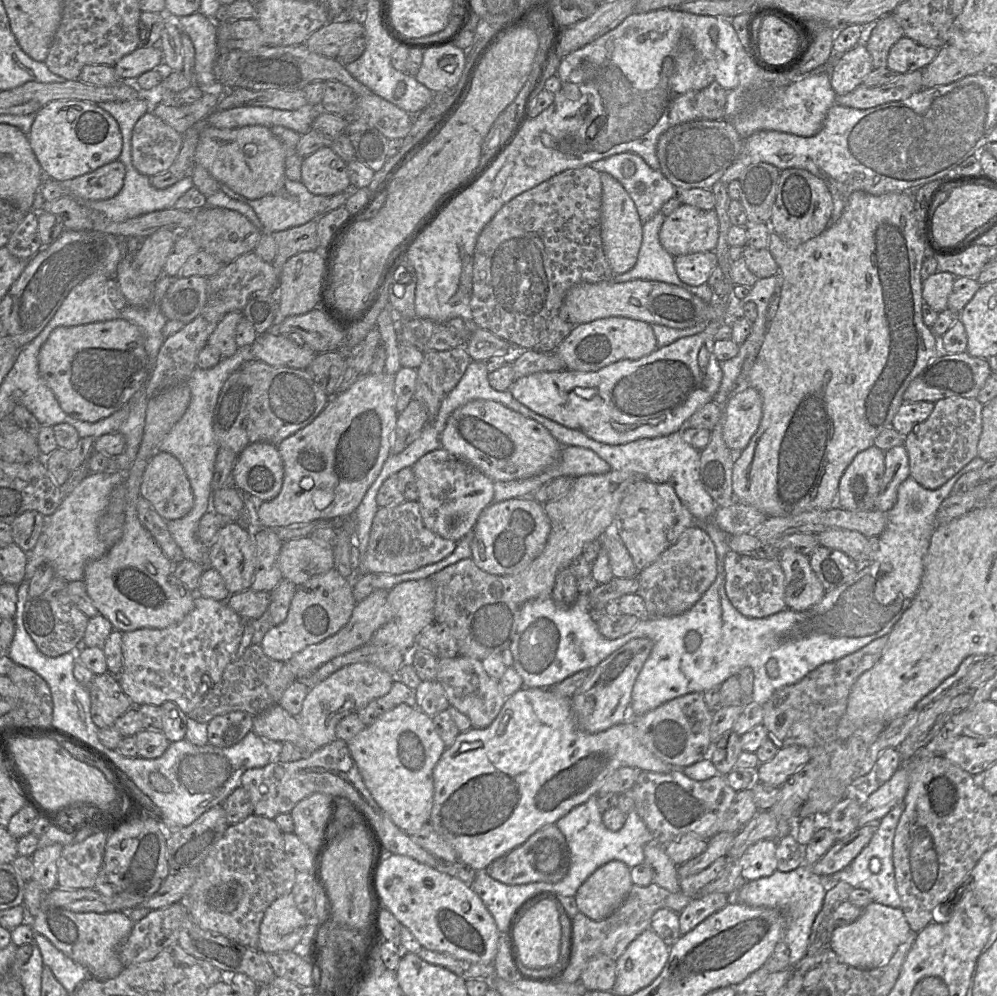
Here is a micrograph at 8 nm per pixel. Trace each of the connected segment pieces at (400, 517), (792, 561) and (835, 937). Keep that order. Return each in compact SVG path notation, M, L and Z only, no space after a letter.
M418 501L380 507L373 519L362 575L412 572L441 561L454 552L456 547L457 542L442 538L425 527Z
M789 548L778 553L785 575L786 608L806 611L817 605L826 590L811 568L808 556Z
M872 902L862 909L862 914L856 921L833 930L829 948L836 953L840 961L849 966L864 970L875 969L889 963L910 933L911 928L901 909Z

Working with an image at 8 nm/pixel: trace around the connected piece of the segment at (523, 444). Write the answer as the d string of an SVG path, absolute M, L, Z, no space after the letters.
M475 399L457 408L440 434L441 448L478 469L493 481L524 479L555 464L563 445L536 420L499 402Z

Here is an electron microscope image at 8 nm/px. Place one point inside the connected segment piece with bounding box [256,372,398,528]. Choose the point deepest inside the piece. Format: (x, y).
(329, 465)

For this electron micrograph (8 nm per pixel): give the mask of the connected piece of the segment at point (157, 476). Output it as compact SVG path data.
M157 451L148 462L142 475L140 496L149 501L165 521L186 516L194 505L194 495L186 472L179 460L168 452Z

